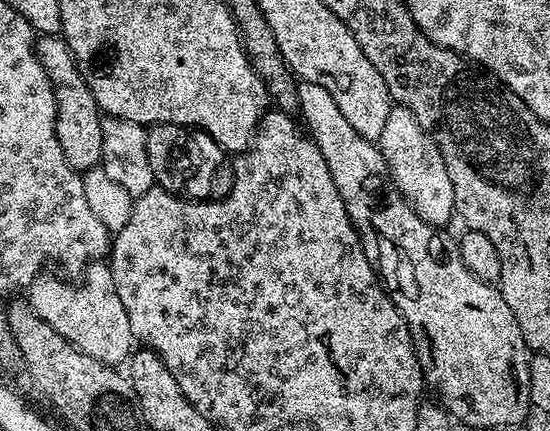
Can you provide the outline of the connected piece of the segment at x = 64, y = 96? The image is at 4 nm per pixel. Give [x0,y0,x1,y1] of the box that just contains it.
[34,34,104,173]

